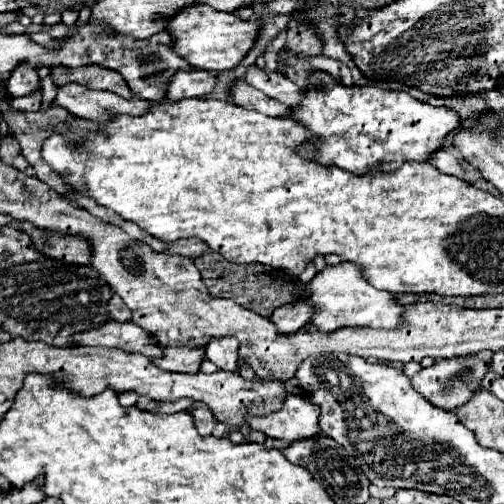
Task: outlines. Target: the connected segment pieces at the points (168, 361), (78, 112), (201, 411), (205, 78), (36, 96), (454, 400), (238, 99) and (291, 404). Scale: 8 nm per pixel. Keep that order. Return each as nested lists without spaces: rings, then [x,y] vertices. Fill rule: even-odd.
[[[161,346],[161,350],[163,350],[163,356],[153,358],[153,364],[157,368],[169,370],[169,372],[187,372],[187,374],[199,372],[199,364],[205,354],[205,350],[197,346],[189,346],[189,348]]]
[[[63,84],[57,88],[55,104],[67,108],[77,118],[87,120],[107,120],[115,114],[131,114],[139,116],[149,108],[149,100],[125,100],[121,96],[115,96],[113,92],[101,92],[101,90],[89,90],[81,84]]]
[[[195,402],[195,404],[189,408],[189,412],[191,412],[193,420],[195,420],[195,426],[197,426],[199,434],[201,434],[201,436],[209,436],[209,434],[213,432],[215,424],[217,424],[215,416],[211,416],[211,410],[209,410],[205,404]]]
[[[179,70],[167,84],[167,98],[181,100],[181,98],[199,98],[207,96],[217,84],[217,74],[207,70]]]
[[[41,88],[39,92],[33,92],[31,96],[21,96],[21,98],[13,98],[11,104],[15,110],[21,110],[21,112],[33,112],[33,110],[39,110],[41,108]]]
[[[467,356],[467,358],[451,358],[451,360],[441,360],[435,362],[431,368],[423,368],[419,374],[411,378],[413,388],[423,394],[431,404],[445,408],[445,410],[455,410],[457,406],[465,404],[475,388],[481,388],[481,378],[487,372],[489,362],[477,358],[477,356]]]
[[[237,78],[231,88],[229,88],[229,102],[235,102],[247,110],[255,110],[267,116],[289,116],[289,108],[269,96],[265,96],[263,92],[259,92],[257,88],[249,86],[243,78]]]
[[[287,394],[283,408],[267,416],[247,416],[253,430],[261,430],[271,438],[281,438],[287,444],[293,440],[303,440],[319,434],[317,426],[319,406],[315,406],[307,396]]]

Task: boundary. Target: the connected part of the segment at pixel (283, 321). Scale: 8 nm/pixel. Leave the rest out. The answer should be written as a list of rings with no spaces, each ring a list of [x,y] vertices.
[[[285,304],[275,308],[269,320],[275,324],[275,328],[281,334],[291,334],[303,328],[309,322],[311,314],[313,314],[313,308],[309,304]]]

